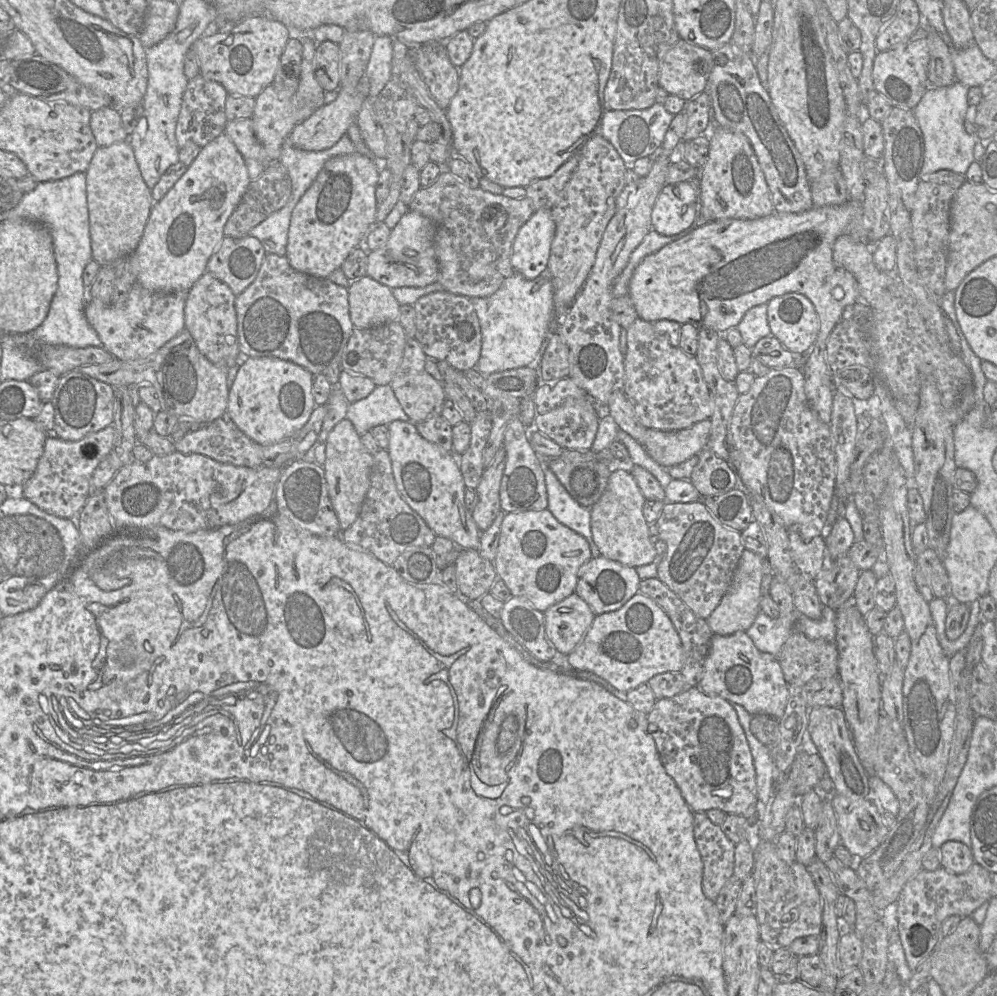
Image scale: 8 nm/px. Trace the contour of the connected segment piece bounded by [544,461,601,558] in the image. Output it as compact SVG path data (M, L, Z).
M544 461L544 475L548 498L547 509L563 525L582 535L589 543L592 558L601 556L591 532L590 508L581 506L567 492Z

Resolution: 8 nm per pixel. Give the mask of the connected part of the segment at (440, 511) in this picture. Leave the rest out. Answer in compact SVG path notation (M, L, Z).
M409 421L388 425L388 448L396 488L403 500L418 513L436 536L452 540L461 549L479 550L481 531L465 506L466 486L458 456L424 439Z

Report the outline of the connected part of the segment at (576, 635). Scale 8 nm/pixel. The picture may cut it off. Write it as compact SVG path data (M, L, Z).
M575 592L544 612L547 639L558 655L569 655L583 640L595 614Z

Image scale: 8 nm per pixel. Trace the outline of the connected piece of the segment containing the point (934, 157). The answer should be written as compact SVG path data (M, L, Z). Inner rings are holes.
M956 81L946 87L929 87L918 105L912 110L922 131L925 155L920 180L928 180L931 174L948 170L965 176L970 165L975 162L974 148L981 141L977 136L969 135L964 127L968 113L968 89Z

